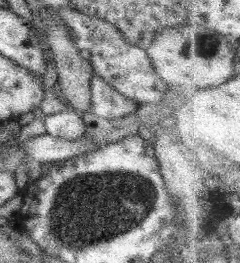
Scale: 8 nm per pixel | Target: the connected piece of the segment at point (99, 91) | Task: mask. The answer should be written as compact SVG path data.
M99 75L91 79L92 108L90 112L106 119L118 119L132 112L143 112L144 108L133 99L118 93Z

